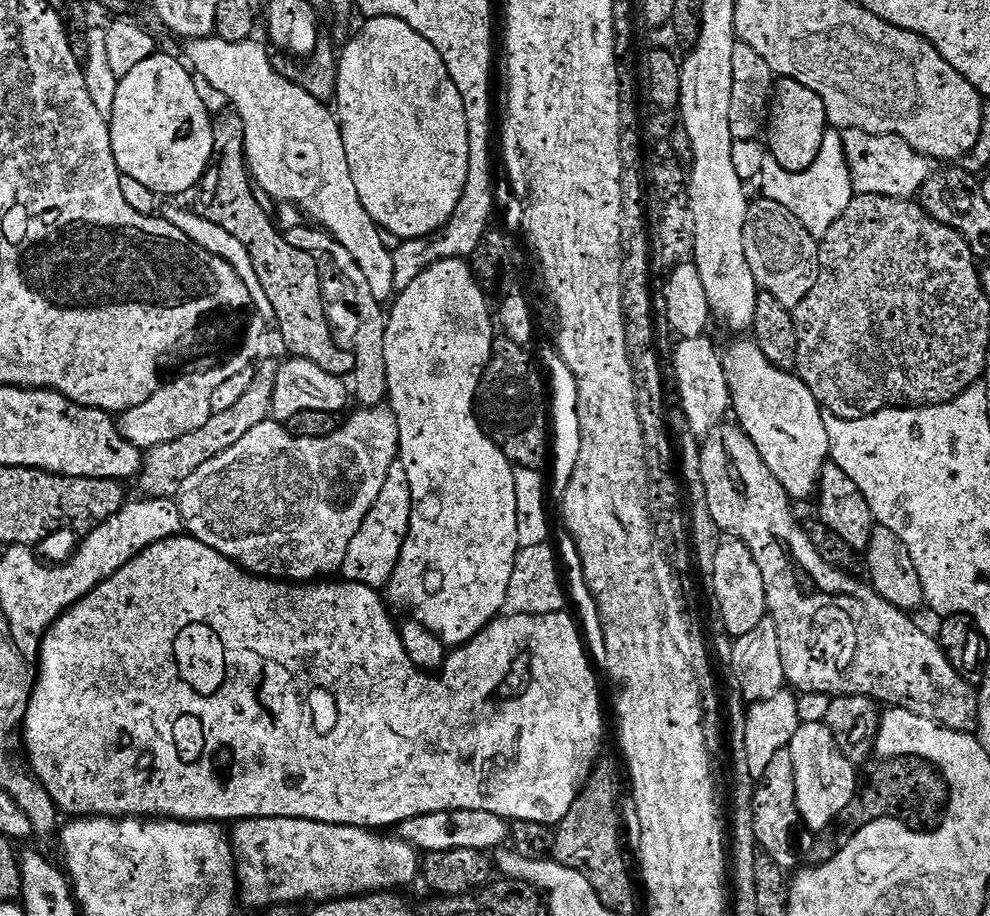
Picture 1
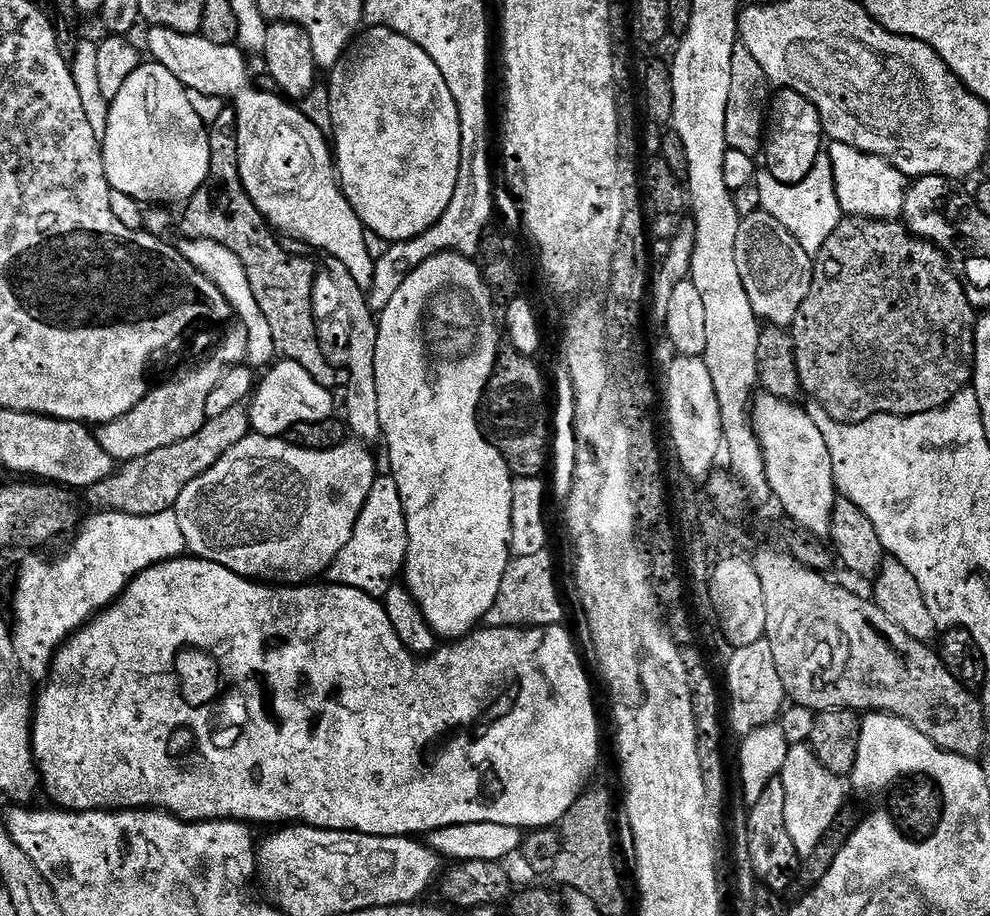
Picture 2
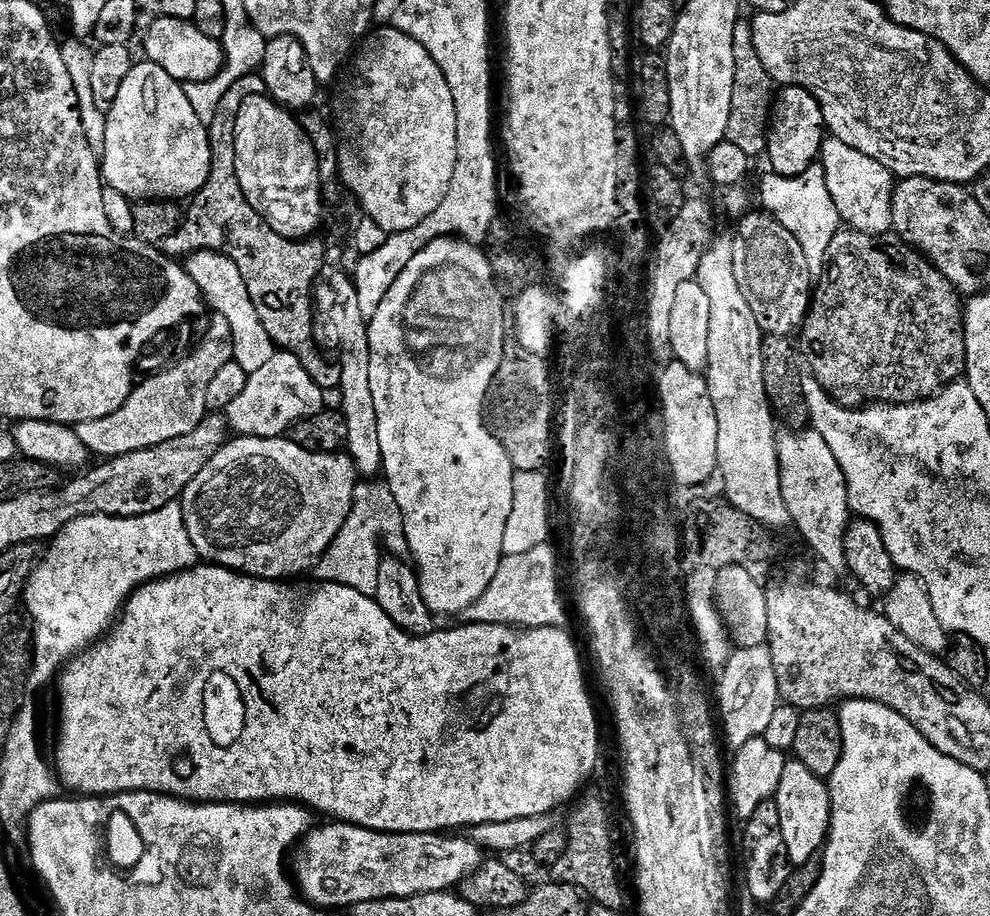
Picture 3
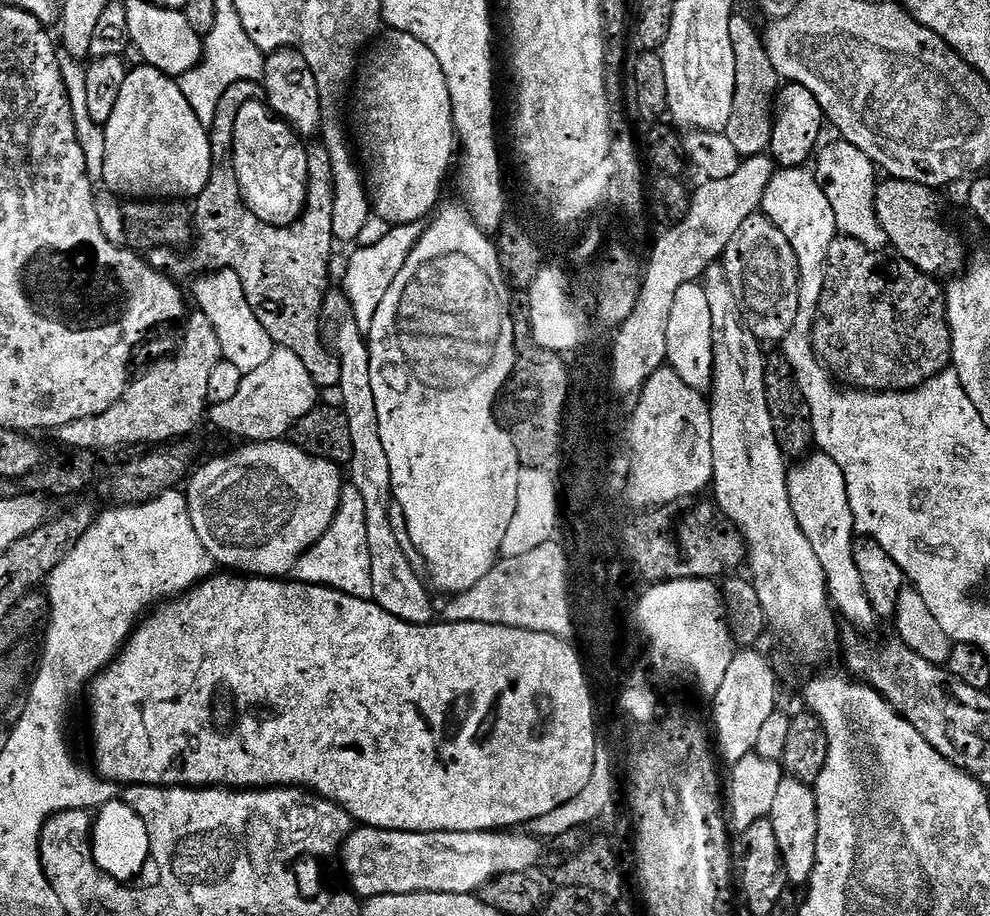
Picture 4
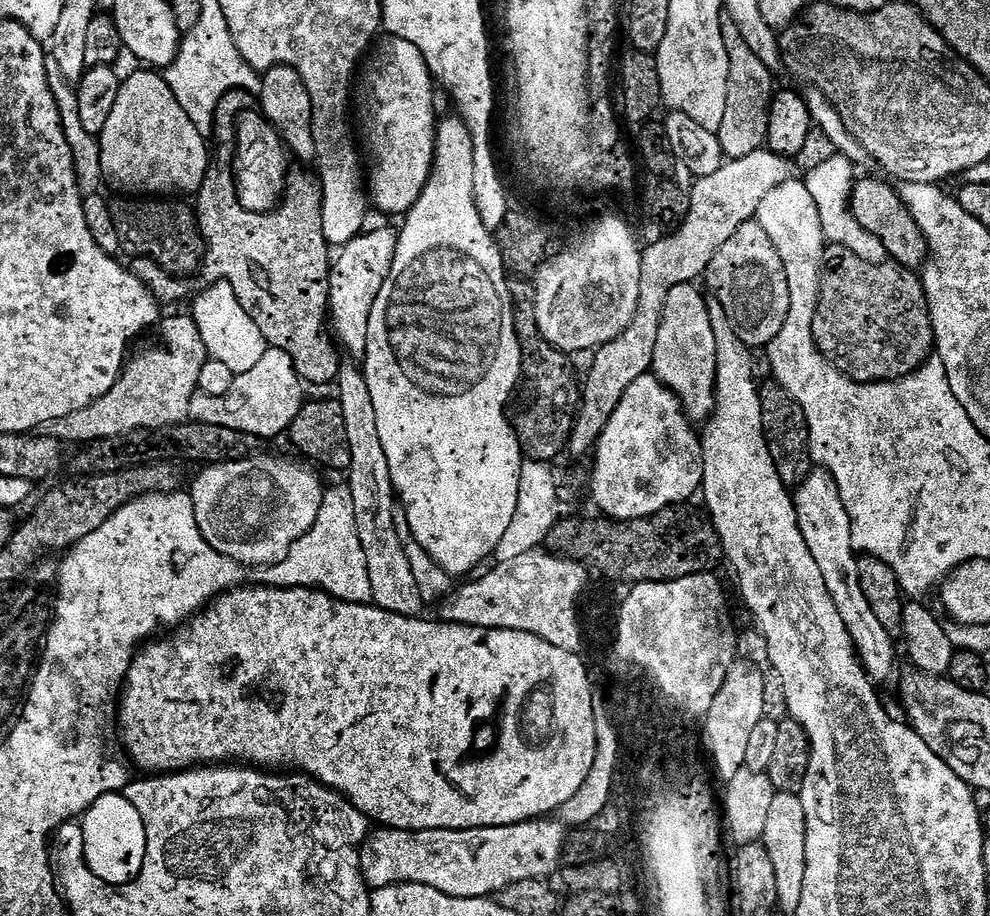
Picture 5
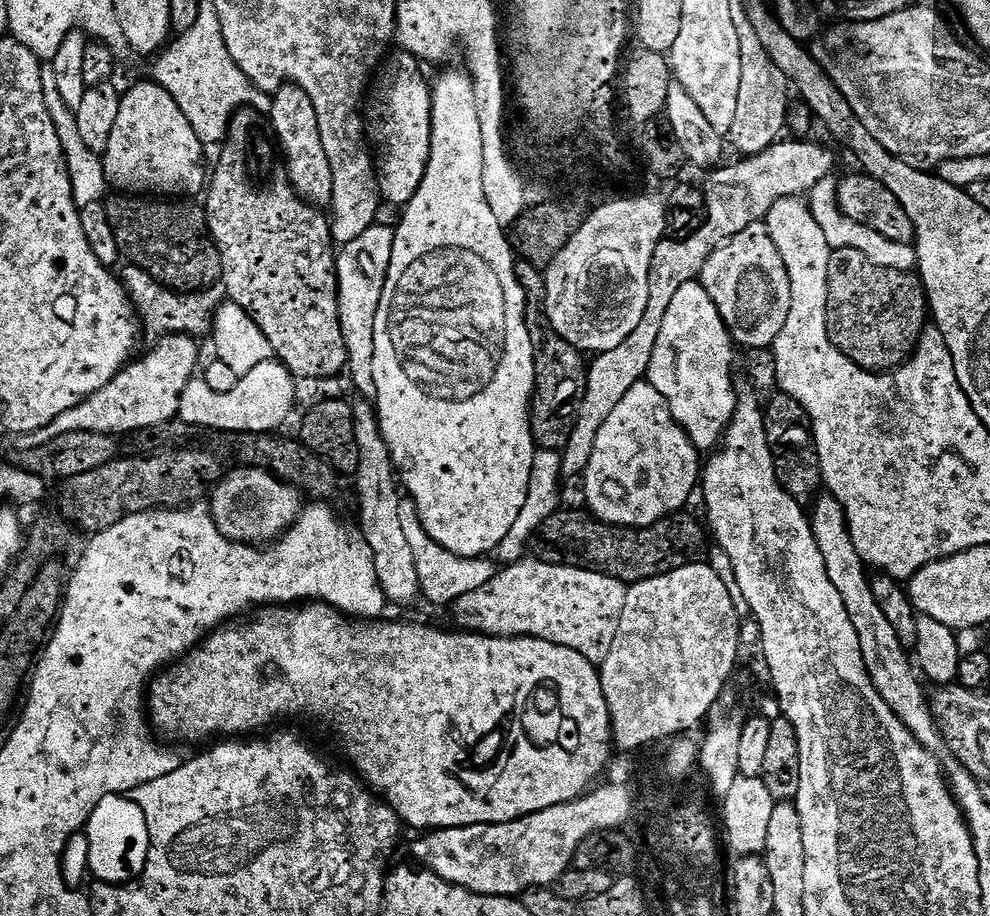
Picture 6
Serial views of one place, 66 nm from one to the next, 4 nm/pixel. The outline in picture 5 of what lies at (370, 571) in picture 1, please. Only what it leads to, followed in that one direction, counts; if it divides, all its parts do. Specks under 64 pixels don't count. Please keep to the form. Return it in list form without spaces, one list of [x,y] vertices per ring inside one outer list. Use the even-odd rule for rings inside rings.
[[[347,486],[329,487],[324,495],[324,509],[316,525],[288,552],[285,560],[259,569],[258,576],[259,583],[269,588],[315,588],[319,585],[323,591],[339,600],[351,604],[369,603],[372,600],[370,570],[358,538],[351,490]]]

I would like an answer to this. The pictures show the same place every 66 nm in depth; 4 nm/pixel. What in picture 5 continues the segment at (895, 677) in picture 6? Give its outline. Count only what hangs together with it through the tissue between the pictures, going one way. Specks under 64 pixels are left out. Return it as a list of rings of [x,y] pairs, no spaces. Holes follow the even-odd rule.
[[[814,470],[795,489],[794,499],[802,538],[806,538],[814,560],[822,569],[822,578],[826,578],[826,590],[830,590],[830,598],[834,598],[834,606],[838,606],[838,614],[842,614],[846,630],[850,630],[850,638],[854,642],[860,663],[864,665],[869,680],[877,686],[883,686],[892,675],[897,675],[896,648],[892,645],[895,644],[894,637],[888,633],[886,626],[882,626],[882,622],[878,622],[878,617],[862,590],[862,564],[856,561],[858,553],[852,544],[852,519],[836,480],[827,470]]]

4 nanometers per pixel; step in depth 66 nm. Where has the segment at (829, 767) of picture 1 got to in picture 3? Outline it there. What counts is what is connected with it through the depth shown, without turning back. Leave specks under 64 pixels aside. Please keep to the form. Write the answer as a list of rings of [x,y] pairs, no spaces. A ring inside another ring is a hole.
[[[789,759],[774,797],[776,808],[780,811],[780,825],[788,858],[796,866],[810,863],[828,839],[828,828],[832,824],[832,793],[829,785],[820,780],[823,779],[803,760]]]

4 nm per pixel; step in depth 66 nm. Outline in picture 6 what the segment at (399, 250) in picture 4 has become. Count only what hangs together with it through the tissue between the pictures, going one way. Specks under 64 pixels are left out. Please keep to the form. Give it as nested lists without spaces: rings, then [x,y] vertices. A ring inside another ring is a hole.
[[[374,226],[366,230],[366,234],[354,238],[354,242],[343,245],[336,256],[336,289],[340,299],[342,338],[348,351],[347,368],[356,368],[360,380],[368,380],[368,364],[374,366],[374,318],[378,302],[382,302],[391,253],[391,239],[385,236],[384,240],[383,230]]]

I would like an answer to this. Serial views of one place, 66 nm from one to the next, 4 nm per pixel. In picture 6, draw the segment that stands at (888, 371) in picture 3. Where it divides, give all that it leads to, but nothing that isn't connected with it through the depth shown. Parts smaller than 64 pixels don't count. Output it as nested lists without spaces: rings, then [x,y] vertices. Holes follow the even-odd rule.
[[[837,251],[829,262],[829,302],[830,330],[835,335],[836,344],[848,352],[860,364],[869,367],[887,367],[902,360],[920,331],[921,316],[924,307],[921,304],[919,279],[907,271],[896,271],[894,268],[878,268],[867,258],[856,251]]]

